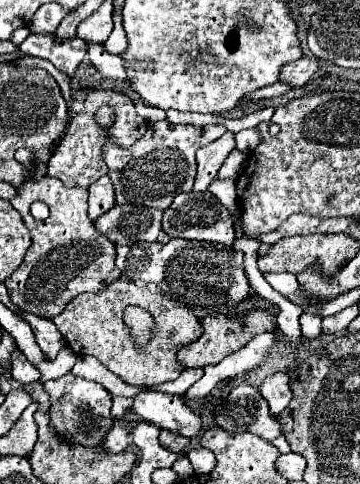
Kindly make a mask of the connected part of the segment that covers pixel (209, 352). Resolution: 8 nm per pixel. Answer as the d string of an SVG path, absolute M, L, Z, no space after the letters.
M252 308L244 316L224 316L220 312L210 312L200 322L202 322L200 338L178 348L178 360L184 368L204 368L208 364L218 364L228 354L246 346L254 336L276 330L276 312L268 308Z

